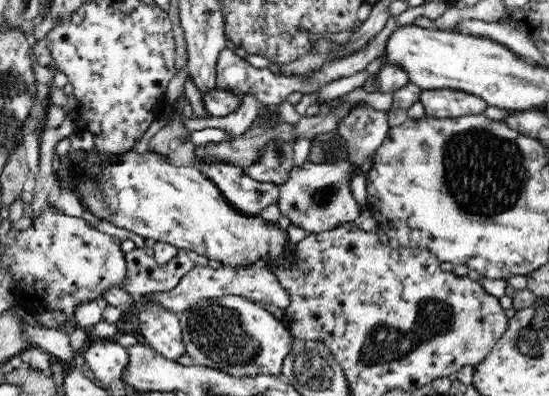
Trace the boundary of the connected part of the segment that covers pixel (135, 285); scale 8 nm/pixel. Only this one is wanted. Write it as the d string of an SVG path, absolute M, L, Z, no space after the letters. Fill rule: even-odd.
M135 247L132 251L123 253L127 260L127 279L119 288L131 295L170 291L195 267L184 250L179 250L169 263L163 265L147 255L143 248Z

